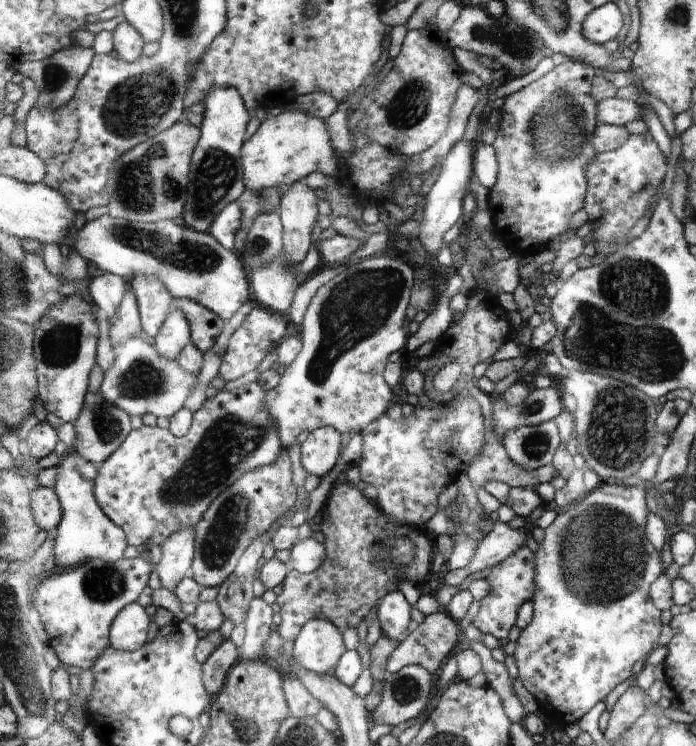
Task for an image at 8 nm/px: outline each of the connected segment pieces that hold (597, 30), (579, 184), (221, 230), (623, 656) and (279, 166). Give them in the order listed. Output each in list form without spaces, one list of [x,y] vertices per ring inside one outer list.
[[[612,1],[587,16],[583,24],[583,33],[594,44],[603,45],[604,42],[616,38],[622,26],[622,14],[616,3]]]
[[[571,59],[568,60],[568,62],[556,65],[556,67],[545,76],[530,82],[530,84],[522,89],[504,97],[504,104],[499,110],[501,117],[498,136],[496,136],[496,140],[491,144],[495,150],[499,169],[496,184],[489,190],[487,209],[490,210],[492,217],[493,232],[496,234],[496,237],[498,236],[501,244],[514,252],[514,254],[521,256],[523,254],[536,254],[536,252],[548,248],[548,244],[550,244],[554,238],[558,238],[560,234],[566,234],[564,230],[568,228],[570,216],[584,206],[584,192],[586,192],[587,177],[584,168],[587,167],[588,164],[591,164],[592,160],[596,159],[597,152],[595,148],[592,148],[592,136],[594,136],[596,126],[601,124],[598,113],[599,102],[592,100],[592,96],[590,96],[592,86],[590,82],[592,82],[592,78],[594,78],[592,66]]]
[[[237,202],[228,204],[216,218],[211,221],[212,228],[208,228],[208,234],[220,240],[220,244],[228,250],[235,246],[236,235],[243,227],[243,212]]]
[[[606,482],[601,483],[594,491],[588,492],[586,498],[559,510],[556,519],[544,529],[544,540],[540,542],[538,552],[536,552],[535,599],[532,600],[534,614],[530,624],[520,632],[513,657],[518,668],[520,682],[534,696],[536,710],[550,722],[551,727],[555,725],[564,729],[569,724],[577,723],[590,708],[594,708],[598,702],[604,701],[614,686],[628,680],[632,676],[632,666],[638,660],[644,660],[654,650],[654,646],[658,642],[658,634],[662,630],[660,609],[652,604],[650,588],[662,574],[662,564],[660,564],[660,554],[656,552],[657,548],[648,540],[647,530],[644,530],[644,526],[647,526],[644,518],[648,518],[646,490],[644,488],[640,488],[638,483],[622,485],[616,482]]]
[[[285,110],[282,114],[267,116],[248,142],[243,144],[242,161],[244,186],[252,192],[278,186],[285,189],[312,172],[332,176],[337,170],[336,156],[328,144],[324,120],[300,110]]]

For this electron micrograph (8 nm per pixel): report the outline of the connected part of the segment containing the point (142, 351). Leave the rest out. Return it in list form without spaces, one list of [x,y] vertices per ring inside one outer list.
[[[147,337],[132,338],[114,349],[114,362],[104,372],[102,384],[98,390],[108,402],[118,408],[124,408],[132,416],[164,416],[170,418],[184,406],[190,388],[196,378],[180,368],[177,360],[164,358],[156,352],[156,348]]]

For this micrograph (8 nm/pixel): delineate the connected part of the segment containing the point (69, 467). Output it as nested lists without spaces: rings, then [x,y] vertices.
[[[73,450],[68,451],[62,462],[57,467],[55,492],[58,494],[60,504],[63,507],[63,518],[56,527],[56,564],[60,568],[74,566],[86,560],[102,560],[114,562],[122,559],[127,547],[127,534],[100,508],[95,498],[95,485],[92,480],[80,476],[78,472],[80,454]]]

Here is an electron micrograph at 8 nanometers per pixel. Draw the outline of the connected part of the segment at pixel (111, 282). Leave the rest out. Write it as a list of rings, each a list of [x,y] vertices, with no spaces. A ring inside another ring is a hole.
[[[106,273],[88,280],[90,300],[112,322],[118,314],[121,298],[128,289],[128,282],[121,276]]]

